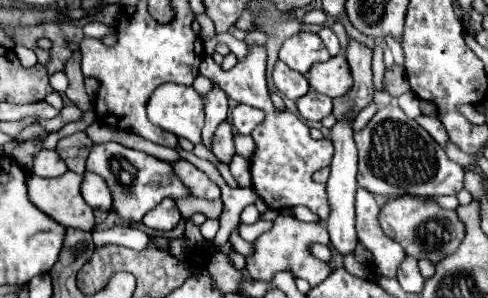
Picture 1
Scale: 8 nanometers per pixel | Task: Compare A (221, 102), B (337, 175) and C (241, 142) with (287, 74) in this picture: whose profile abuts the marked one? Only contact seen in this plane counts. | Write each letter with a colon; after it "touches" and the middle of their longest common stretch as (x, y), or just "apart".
A: apart
B: apart
C: apart

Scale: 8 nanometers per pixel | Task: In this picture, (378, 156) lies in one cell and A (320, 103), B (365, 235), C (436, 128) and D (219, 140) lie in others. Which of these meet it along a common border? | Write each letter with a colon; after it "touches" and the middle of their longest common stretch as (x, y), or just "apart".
A: apart
B: touches (368, 190)
C: touches (429, 134)
D: apart

